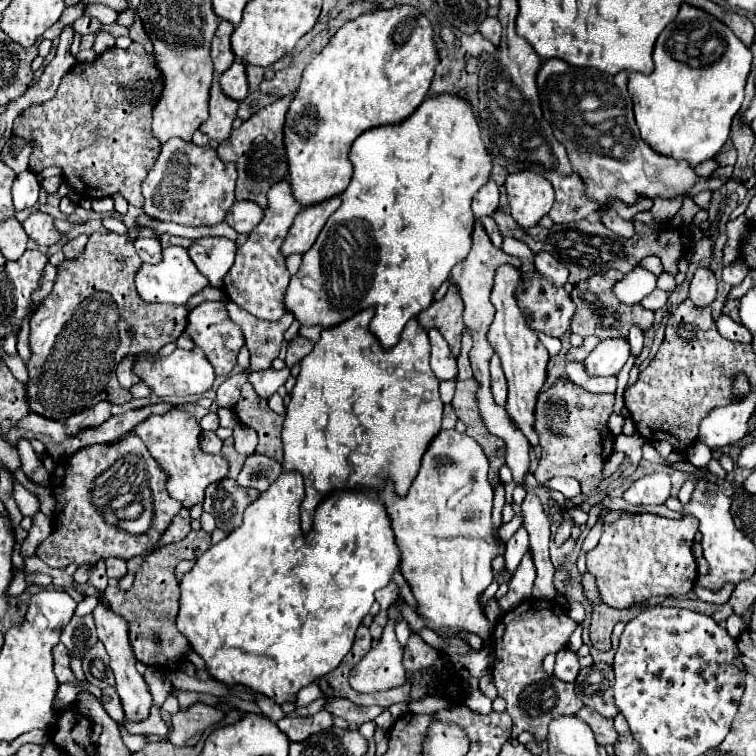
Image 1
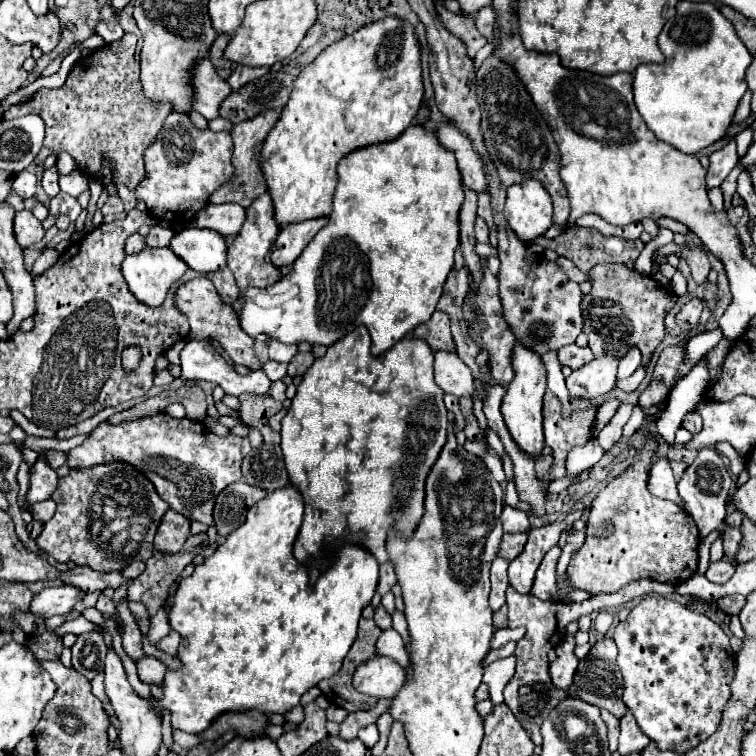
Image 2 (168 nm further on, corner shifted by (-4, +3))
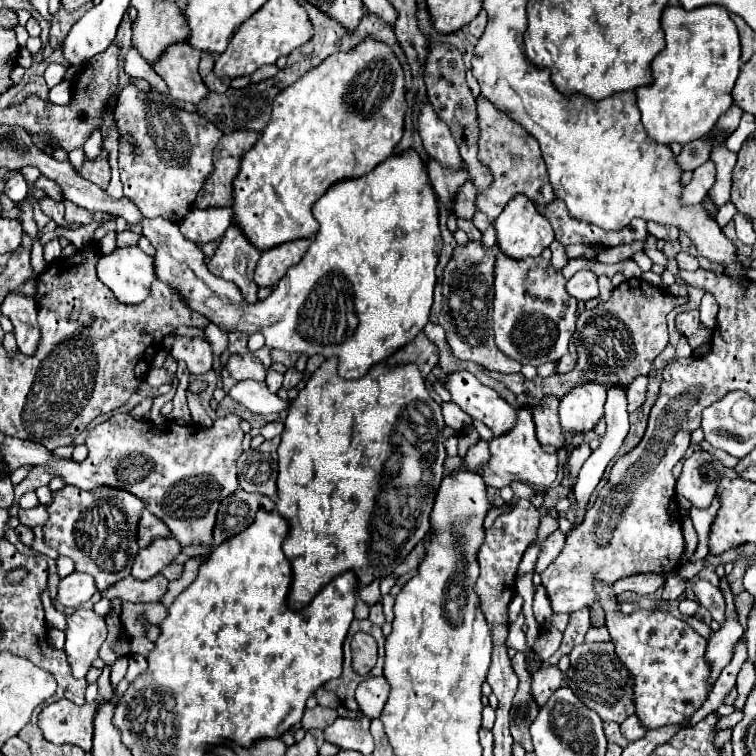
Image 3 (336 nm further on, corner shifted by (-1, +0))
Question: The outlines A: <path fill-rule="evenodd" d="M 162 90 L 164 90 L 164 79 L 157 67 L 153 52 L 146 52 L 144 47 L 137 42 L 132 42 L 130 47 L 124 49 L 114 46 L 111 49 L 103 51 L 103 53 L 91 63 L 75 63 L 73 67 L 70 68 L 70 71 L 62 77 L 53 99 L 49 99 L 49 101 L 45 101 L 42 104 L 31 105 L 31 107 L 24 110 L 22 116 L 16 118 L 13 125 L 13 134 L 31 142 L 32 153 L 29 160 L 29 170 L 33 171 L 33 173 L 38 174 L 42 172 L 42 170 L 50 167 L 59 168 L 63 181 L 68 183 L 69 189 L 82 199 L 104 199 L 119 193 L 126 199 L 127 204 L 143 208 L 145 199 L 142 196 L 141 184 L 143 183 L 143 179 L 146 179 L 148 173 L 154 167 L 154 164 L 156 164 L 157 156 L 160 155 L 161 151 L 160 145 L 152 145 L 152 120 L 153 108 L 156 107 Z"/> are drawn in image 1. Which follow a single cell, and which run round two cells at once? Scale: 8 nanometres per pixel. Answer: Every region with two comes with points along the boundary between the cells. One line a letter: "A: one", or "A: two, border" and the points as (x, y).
A: one

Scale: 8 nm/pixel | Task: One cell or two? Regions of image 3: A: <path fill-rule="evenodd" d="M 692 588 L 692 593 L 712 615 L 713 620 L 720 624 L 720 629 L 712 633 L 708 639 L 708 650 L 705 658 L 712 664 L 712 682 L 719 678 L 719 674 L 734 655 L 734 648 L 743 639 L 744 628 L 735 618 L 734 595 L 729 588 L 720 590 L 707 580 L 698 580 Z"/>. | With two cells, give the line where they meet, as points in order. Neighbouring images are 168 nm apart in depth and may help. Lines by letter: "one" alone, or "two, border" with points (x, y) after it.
A: two, border (722, 590), (725, 603), (725, 617), (724, 621), (720, 624)

